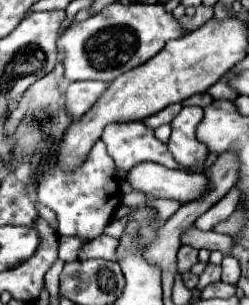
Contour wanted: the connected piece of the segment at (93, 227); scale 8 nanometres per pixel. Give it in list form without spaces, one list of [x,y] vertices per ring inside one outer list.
[[[96,142],[86,162],[76,168],[76,172],[62,172],[56,166],[48,166],[36,184],[36,202],[56,212],[60,236],[78,236],[82,240],[98,238],[104,232],[104,226],[112,222],[114,212],[122,202],[116,180],[116,166],[108,156],[104,142]]]

